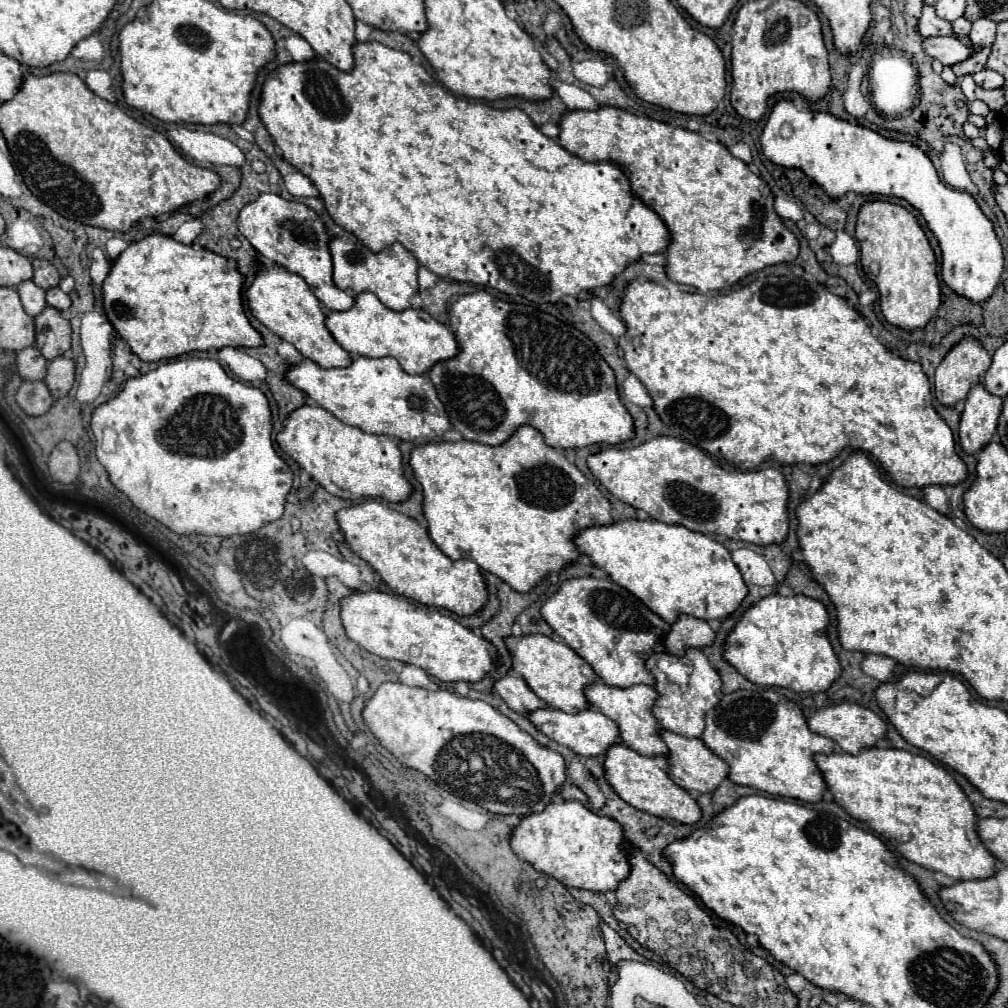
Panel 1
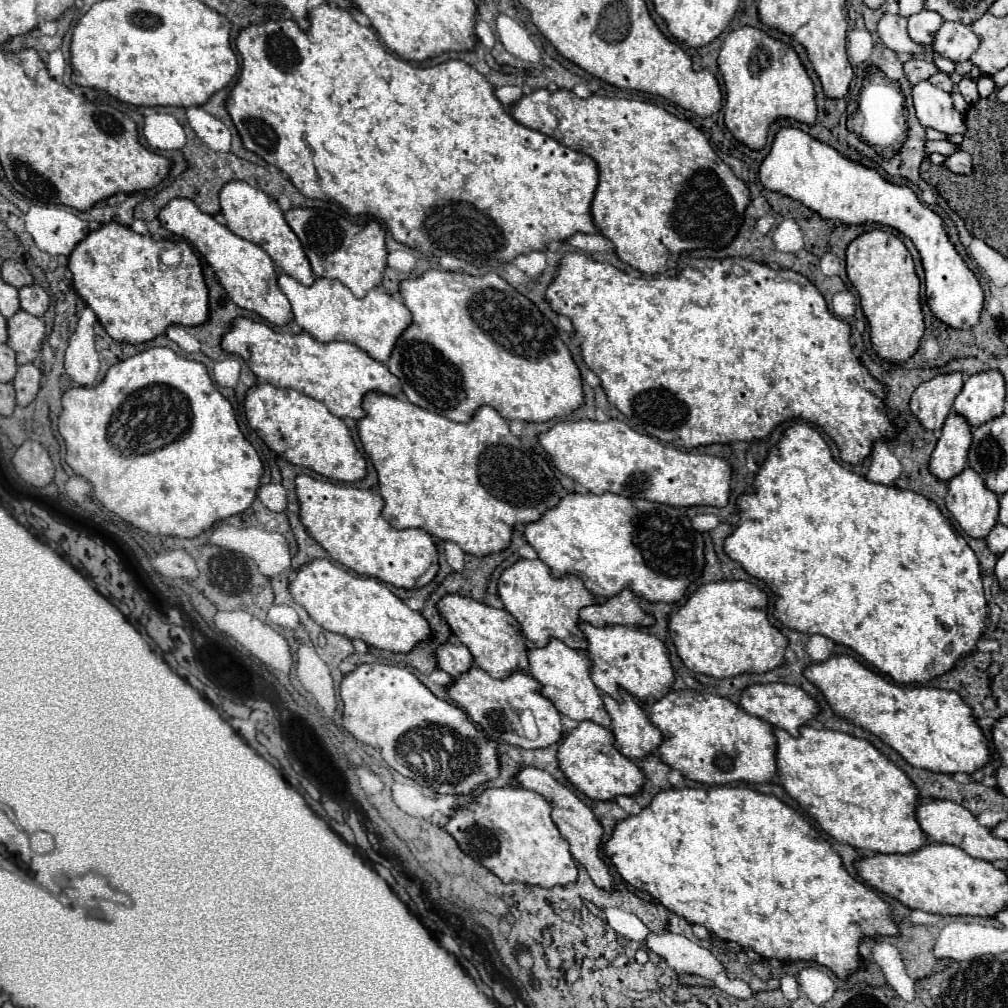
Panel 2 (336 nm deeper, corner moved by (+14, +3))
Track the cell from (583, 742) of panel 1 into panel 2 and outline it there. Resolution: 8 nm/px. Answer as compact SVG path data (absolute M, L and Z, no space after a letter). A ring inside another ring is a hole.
M472 666L470 670L462 672L452 684L446 686L448 696L454 704L458 704L470 720L482 728L482 732L490 740L498 742L508 742L518 748L546 748L552 744L558 744L562 738L562 724L560 724L560 714L554 708L554 704L540 694L540 684L528 674L528 672L512 672L506 678L492 678L486 674L482 668ZM522 710L530 710L536 722L536 736L526 736L522 730L522 720L520 714Z

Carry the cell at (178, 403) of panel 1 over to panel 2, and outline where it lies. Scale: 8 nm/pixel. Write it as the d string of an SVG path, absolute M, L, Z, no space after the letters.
M148 348L144 352L138 352L136 356L130 356L114 366L108 368L104 380L96 386L76 386L64 392L62 396L62 412L58 416L58 432L66 442L66 462L68 466L82 478L90 480L94 486L94 496L102 502L102 506L114 514L118 514L122 520L130 522L132 526L148 532L148 534L166 534L166 536L178 536L178 538L194 538L200 532L208 530L216 522L240 514L256 498L256 488L260 484L260 478L264 474L262 460L254 446L242 436L238 422L234 418L234 410L230 402L218 392L218 388L212 384L206 366L194 360L186 360L172 352L170 348Z

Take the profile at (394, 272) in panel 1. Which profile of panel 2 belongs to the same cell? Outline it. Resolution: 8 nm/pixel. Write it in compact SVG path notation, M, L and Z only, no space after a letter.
M292 208L284 212L284 218L298 236L316 276L340 280L358 298L382 282L388 250L384 244L386 232L376 220L354 224L332 208Z

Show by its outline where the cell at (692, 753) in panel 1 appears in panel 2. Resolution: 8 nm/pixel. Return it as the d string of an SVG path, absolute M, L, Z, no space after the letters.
M620 688L620 700L624 700L622 704L616 704L616 700L608 694L602 694L602 700L612 720L614 746L618 752L628 758L642 760L660 746L662 732L652 726L644 710L626 690Z

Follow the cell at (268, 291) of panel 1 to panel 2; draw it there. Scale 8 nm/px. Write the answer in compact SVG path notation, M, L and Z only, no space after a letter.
M172 198L160 212L158 212L160 224L170 230L176 236L186 238L214 268L220 284L228 292L228 296L244 310L254 310L264 320L268 320L274 326L282 326L292 320L292 310L288 298L282 294L282 290L276 284L278 272L272 262L272 258L258 246L252 244L240 236L236 236L232 230L222 226L212 214L202 212L190 198Z

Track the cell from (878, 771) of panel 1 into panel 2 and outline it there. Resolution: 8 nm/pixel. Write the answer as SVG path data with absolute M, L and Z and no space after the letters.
M800 726L798 732L800 734L794 738L784 730L774 730L778 782L828 836L852 848L880 854L908 854L928 844L926 834L922 832L914 814L918 790L914 790L910 778L906 778L906 774L884 754L878 754L868 740L860 740L836 730L816 730L812 726Z

